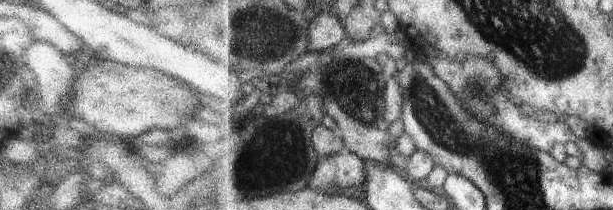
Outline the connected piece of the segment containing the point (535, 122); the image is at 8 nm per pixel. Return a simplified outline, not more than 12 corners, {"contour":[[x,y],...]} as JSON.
{"contour":[[488,61],[430,64],[465,106],[515,140],[550,152],[576,141],[564,121],[526,115]]}

